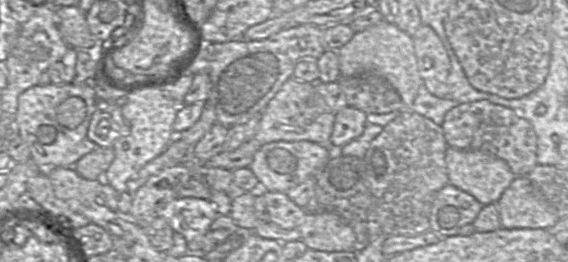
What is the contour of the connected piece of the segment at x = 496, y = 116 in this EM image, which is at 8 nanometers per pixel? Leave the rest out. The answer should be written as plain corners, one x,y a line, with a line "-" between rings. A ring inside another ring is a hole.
487,100
457,104
442,124
449,147
481,150
503,159
516,176
526,176
536,165
537,136
532,124
502,105

